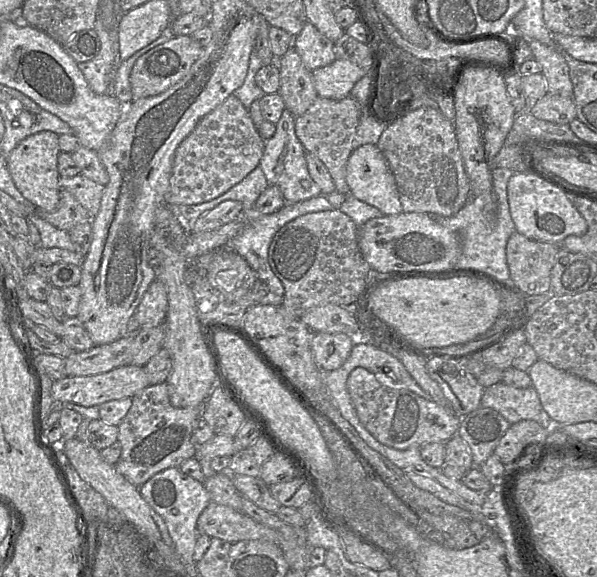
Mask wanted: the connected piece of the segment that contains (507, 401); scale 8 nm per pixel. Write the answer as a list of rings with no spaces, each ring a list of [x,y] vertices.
[[[498,382],[484,390],[480,406],[497,411],[510,425],[522,420],[533,420],[547,428],[553,421],[543,409],[533,386],[516,388]]]

